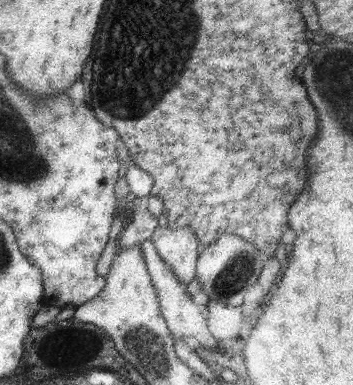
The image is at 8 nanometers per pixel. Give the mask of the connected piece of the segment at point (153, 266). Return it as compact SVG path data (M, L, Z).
M150 240L144 241L140 245L144 262L146 262L146 269L149 271L149 275L152 279L153 287L158 294L158 301L160 301L160 311L166 320L166 325L172 332L174 339L186 339L186 337L198 339L202 351L202 345L204 347L212 347L216 349L218 341L210 331L208 330L208 321L205 307L200 307L192 300L192 297L187 292L187 285L183 285L177 278L174 272L170 270L170 266L166 265L166 262L160 258L157 250Z

